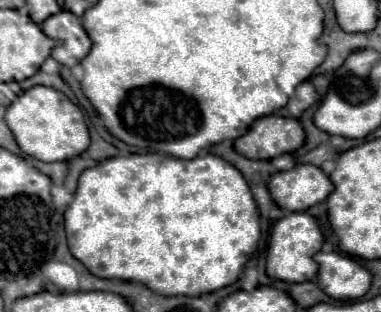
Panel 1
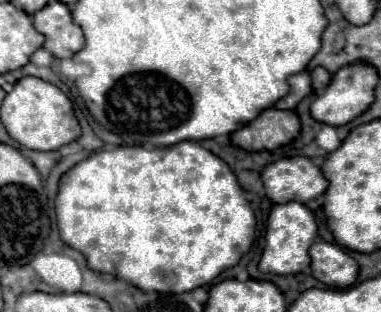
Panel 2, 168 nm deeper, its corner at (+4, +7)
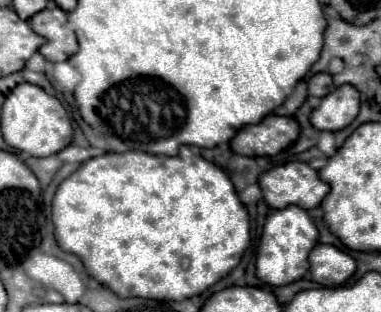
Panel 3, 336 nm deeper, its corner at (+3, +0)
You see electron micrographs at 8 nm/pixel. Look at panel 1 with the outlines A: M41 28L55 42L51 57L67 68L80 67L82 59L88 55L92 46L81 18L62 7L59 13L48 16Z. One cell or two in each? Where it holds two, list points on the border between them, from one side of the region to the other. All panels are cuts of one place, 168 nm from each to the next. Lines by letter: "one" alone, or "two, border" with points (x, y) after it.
A: one

